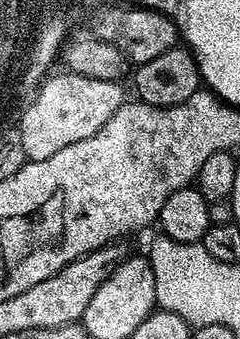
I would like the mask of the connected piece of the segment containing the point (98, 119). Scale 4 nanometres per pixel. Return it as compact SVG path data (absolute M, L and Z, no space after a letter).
M68 71L61 75L51 75L42 82L35 100L22 112L22 119L18 122L27 161L52 158L52 154L64 150L64 146L72 146L72 142L92 138L92 134L96 134L96 130L100 130L100 126L104 126L124 102L123 85L117 80L100 82L100 78L84 78Z

